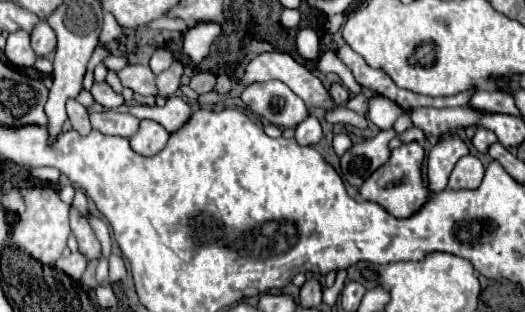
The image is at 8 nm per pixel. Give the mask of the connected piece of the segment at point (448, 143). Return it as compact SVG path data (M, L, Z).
M454 134L440 140L428 154L428 186L434 192L446 188L454 164L468 154L468 146Z

